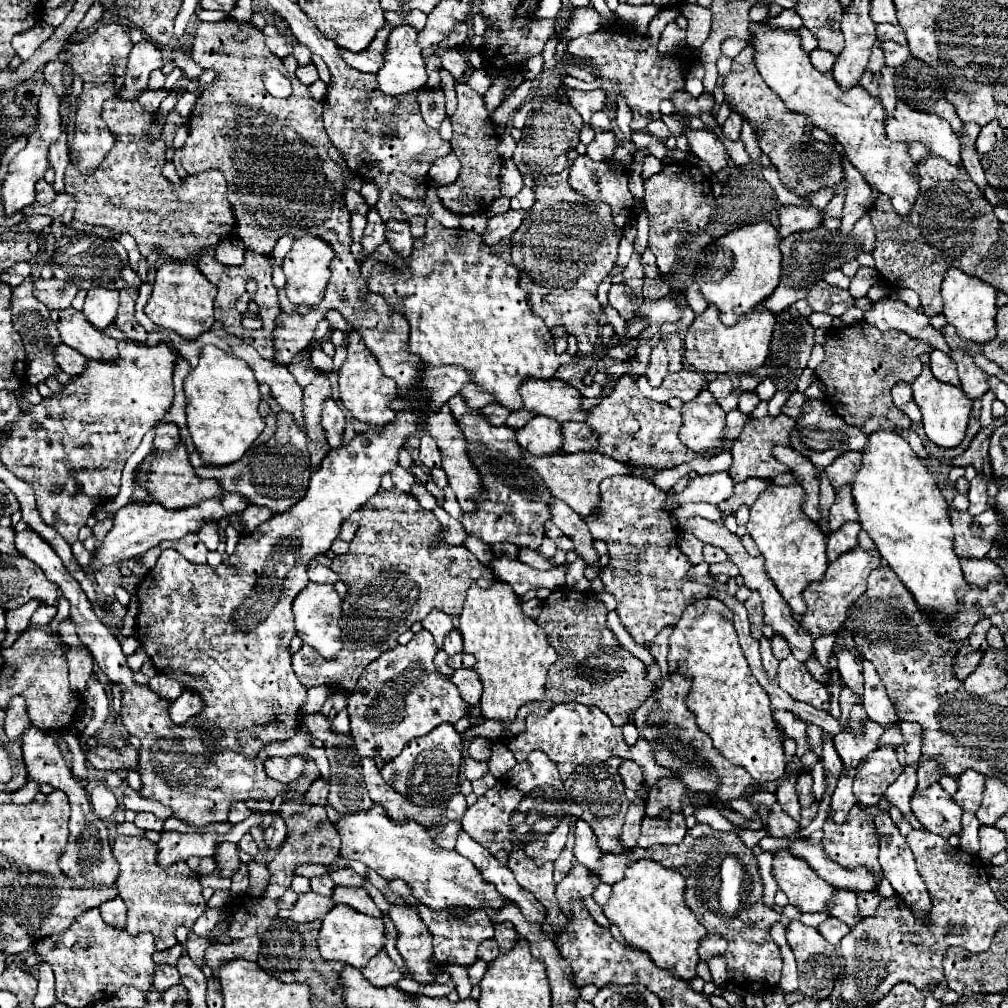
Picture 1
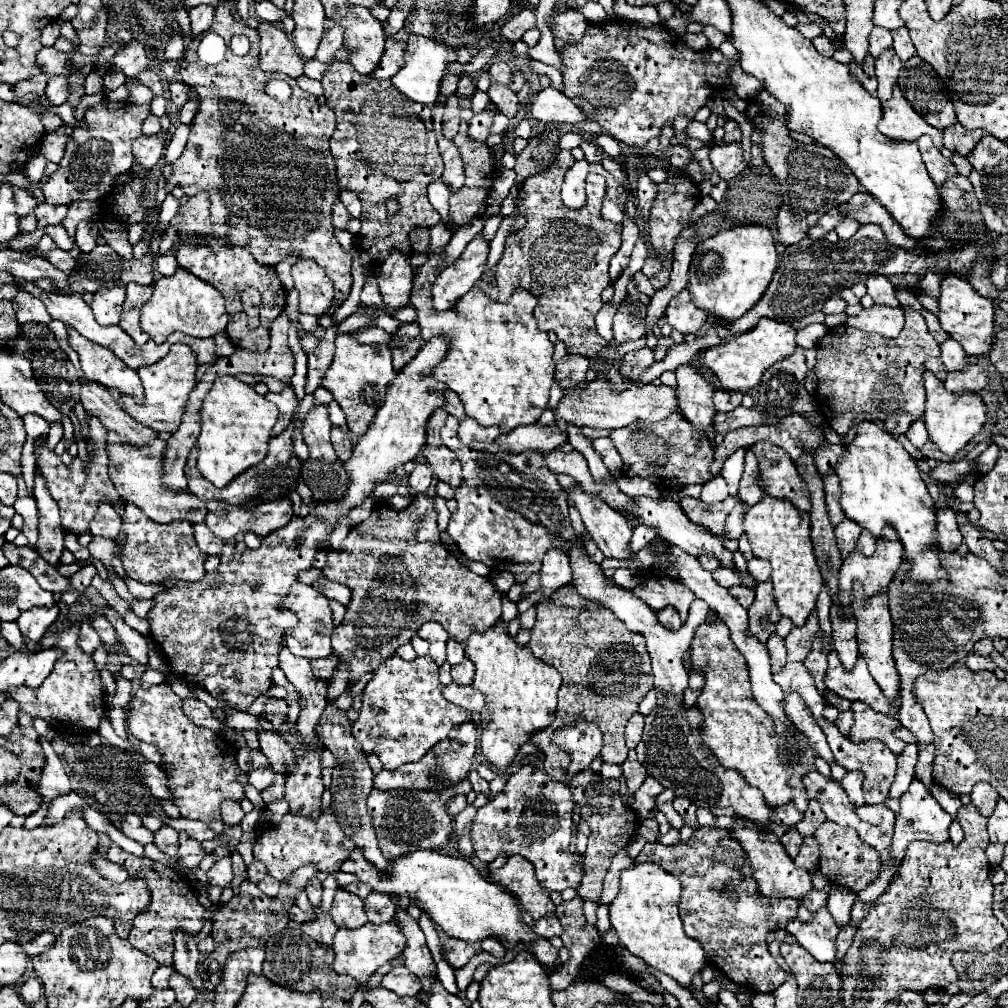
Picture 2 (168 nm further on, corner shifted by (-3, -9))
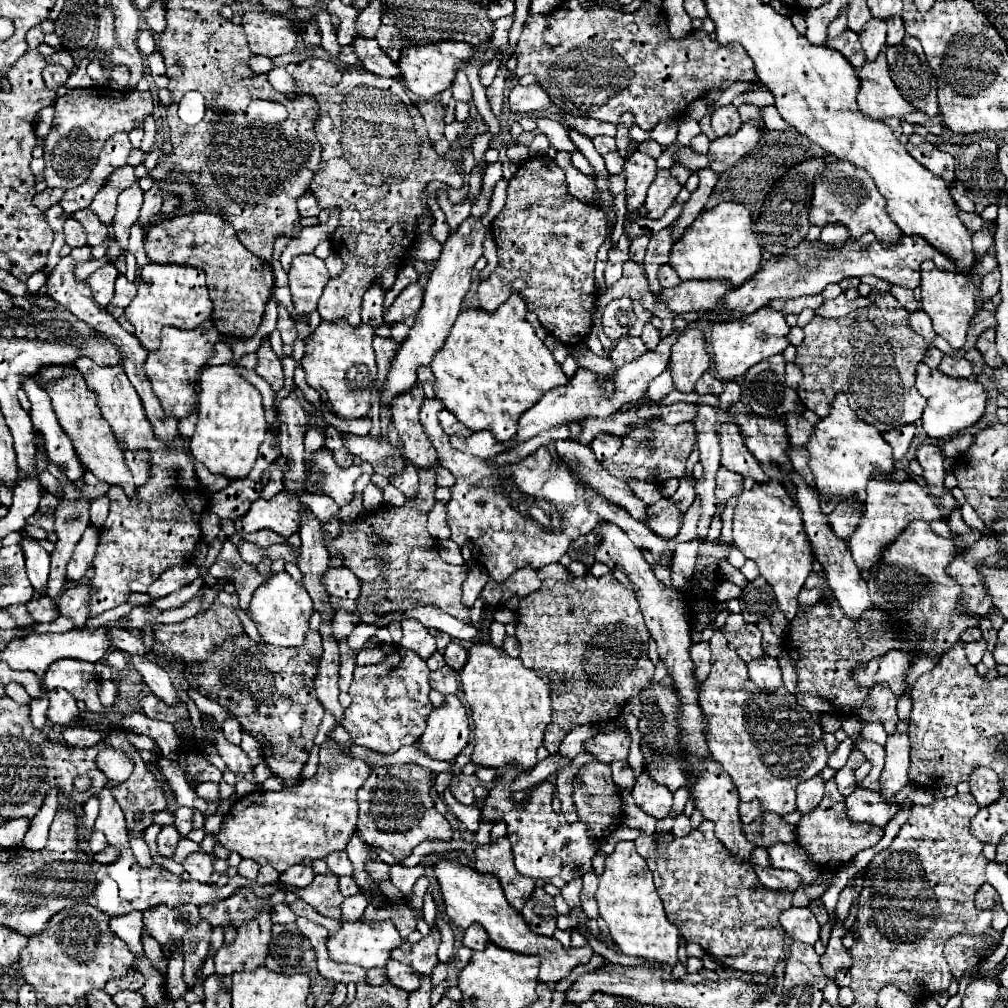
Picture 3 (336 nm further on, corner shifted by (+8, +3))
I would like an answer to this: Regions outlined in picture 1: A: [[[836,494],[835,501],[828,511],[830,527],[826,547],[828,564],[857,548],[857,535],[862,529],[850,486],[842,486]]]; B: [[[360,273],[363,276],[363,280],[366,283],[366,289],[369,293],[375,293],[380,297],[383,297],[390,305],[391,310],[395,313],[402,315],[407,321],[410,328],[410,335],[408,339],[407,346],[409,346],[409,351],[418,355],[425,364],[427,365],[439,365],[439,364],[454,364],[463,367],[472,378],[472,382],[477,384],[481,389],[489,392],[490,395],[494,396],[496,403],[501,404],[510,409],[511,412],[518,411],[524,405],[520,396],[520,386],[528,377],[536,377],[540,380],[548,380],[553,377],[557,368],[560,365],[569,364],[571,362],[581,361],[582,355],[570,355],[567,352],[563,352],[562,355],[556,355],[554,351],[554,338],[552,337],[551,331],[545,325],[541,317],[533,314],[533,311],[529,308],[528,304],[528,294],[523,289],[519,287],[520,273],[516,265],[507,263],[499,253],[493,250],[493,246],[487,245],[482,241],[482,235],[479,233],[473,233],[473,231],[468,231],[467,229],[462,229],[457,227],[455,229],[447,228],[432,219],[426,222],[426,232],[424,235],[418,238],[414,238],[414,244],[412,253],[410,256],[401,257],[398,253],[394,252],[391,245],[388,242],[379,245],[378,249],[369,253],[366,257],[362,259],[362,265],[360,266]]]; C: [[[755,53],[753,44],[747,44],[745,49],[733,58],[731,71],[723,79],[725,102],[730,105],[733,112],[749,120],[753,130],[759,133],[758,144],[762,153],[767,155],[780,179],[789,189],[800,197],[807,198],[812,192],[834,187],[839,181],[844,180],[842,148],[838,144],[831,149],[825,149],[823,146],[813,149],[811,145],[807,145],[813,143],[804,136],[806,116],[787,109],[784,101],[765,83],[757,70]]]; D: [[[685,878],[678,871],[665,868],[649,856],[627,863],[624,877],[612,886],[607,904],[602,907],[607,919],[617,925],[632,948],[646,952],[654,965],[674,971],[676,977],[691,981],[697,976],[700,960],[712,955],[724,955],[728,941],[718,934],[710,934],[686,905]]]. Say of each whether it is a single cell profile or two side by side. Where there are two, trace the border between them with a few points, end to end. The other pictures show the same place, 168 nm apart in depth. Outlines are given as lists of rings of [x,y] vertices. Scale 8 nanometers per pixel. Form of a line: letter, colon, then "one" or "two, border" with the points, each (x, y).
A: two, border (857, 522), (853, 520), (846, 521), (839, 528), (830, 532)
B: one
C: one
D: two, border (708, 933), (699, 941), (697, 946), (697, 954), (700, 959)

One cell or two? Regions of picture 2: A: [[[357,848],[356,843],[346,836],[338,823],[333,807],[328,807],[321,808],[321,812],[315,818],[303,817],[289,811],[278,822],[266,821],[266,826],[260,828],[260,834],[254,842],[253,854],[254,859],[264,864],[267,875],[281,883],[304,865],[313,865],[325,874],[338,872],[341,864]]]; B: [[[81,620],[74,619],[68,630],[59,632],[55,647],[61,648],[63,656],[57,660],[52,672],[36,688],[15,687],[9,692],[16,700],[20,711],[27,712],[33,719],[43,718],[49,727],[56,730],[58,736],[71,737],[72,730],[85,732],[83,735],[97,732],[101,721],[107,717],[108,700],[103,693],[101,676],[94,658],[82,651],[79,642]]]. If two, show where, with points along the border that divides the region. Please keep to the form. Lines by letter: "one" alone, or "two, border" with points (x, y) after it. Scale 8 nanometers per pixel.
A: one
B: one

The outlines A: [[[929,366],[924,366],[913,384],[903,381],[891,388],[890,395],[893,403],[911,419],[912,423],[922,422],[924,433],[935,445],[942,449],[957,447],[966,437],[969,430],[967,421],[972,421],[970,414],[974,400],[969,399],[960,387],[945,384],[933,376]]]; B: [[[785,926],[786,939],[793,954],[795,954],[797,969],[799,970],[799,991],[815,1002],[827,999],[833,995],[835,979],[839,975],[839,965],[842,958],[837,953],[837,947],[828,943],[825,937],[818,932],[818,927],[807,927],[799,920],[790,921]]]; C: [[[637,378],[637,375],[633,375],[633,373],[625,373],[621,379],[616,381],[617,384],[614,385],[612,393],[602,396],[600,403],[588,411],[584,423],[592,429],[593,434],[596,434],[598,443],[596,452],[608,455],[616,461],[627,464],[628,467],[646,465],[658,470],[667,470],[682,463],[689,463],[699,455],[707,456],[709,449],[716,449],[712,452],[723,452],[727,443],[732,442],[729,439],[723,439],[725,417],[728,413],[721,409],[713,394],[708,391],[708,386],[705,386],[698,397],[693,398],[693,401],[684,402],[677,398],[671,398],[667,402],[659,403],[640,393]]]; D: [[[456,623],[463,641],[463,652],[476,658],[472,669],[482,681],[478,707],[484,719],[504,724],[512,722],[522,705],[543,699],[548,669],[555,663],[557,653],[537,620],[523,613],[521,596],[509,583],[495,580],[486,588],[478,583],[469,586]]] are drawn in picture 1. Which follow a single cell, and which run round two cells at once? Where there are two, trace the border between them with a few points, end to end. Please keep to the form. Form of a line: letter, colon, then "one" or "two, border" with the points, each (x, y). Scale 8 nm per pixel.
A: two, border (911, 384), (912, 398), (918, 408), (922, 421)
B: one
C: two, border (684, 402), (681, 407), (681, 424), (677, 435), (686, 446), (698, 455)
D: one

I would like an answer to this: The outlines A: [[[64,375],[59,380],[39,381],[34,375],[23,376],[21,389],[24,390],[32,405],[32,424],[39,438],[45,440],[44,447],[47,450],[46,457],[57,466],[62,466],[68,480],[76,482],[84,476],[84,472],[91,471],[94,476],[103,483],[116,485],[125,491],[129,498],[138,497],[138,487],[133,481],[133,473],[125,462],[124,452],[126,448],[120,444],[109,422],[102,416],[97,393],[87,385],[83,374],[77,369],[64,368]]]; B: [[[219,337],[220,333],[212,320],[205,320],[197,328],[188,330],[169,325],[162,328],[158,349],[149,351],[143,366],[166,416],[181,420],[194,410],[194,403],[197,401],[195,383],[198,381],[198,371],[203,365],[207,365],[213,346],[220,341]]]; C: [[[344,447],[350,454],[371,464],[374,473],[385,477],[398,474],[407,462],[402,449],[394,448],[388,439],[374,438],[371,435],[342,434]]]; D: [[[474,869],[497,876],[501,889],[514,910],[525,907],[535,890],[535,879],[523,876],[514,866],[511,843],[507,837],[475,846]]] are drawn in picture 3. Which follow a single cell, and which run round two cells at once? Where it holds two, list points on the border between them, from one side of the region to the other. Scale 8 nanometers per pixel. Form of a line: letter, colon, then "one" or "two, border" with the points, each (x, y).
A: two, border (40, 381), (39, 383), (45, 388), (60, 427), (70, 439), (77, 459), (86, 470)
B: one
C: one
D: one

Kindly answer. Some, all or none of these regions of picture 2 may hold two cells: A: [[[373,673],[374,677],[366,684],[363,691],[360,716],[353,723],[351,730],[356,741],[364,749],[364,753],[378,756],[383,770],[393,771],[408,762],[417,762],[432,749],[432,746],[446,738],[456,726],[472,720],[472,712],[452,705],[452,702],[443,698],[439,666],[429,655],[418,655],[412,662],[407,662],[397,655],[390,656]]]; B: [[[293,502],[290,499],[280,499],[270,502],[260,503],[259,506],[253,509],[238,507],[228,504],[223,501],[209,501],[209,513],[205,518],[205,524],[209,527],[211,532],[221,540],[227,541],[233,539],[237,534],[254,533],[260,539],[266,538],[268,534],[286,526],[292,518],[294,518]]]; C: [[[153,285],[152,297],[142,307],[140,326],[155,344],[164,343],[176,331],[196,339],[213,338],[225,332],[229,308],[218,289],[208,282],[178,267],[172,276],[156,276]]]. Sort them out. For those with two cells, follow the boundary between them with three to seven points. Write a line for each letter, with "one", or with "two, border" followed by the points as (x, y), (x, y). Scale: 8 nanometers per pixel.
A: one
B: one
C: one

